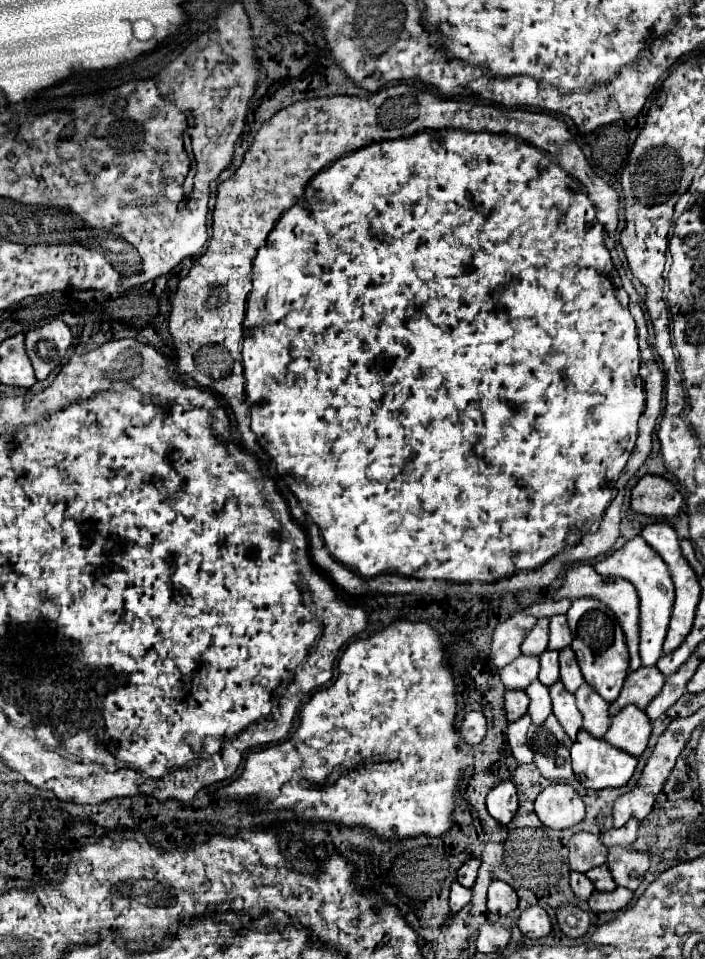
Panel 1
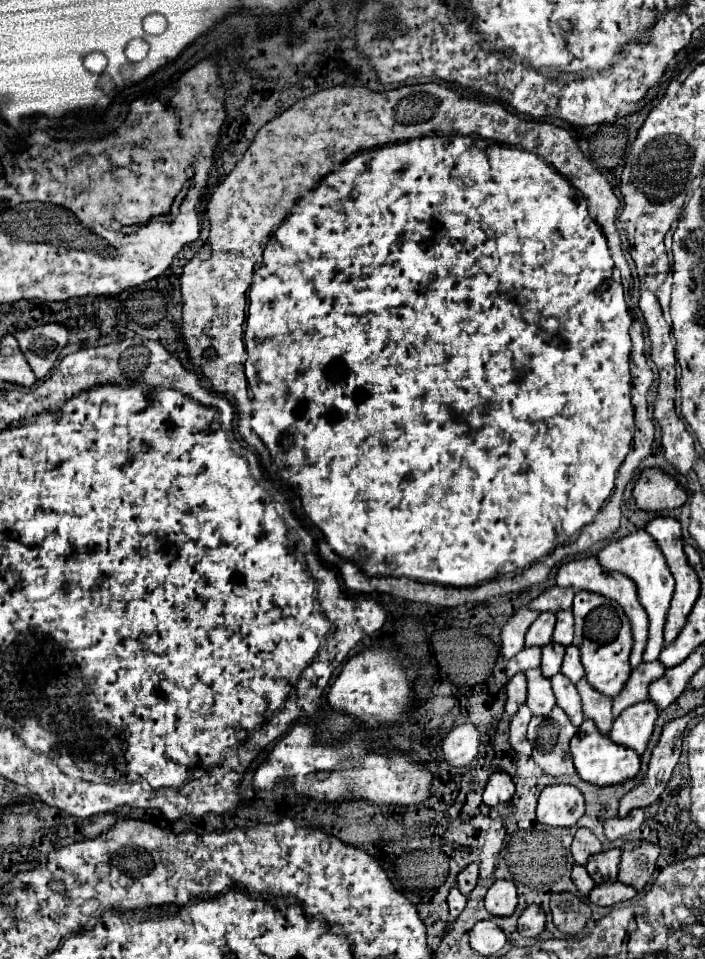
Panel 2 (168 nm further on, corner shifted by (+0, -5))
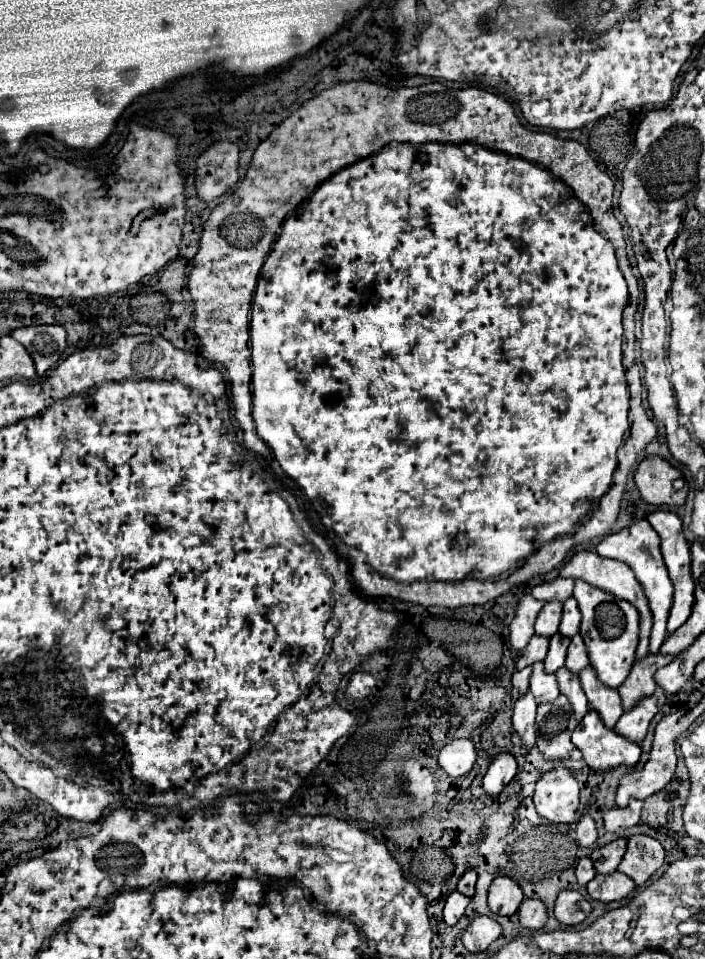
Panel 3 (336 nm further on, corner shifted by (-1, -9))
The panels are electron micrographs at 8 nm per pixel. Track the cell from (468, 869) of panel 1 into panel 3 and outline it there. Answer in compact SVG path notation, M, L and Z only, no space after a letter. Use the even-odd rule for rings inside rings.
M467 870L467 872L461 876L461 880L459 880L459 884L457 884L457 890L459 890L461 894L465 894L465 896L473 896L473 894L475 894L475 882L477 882L477 872L475 872L475 870Z

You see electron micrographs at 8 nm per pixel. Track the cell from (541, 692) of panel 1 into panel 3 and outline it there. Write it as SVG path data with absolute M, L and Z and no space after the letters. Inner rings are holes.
M533 664L533 674L531 674L531 686L529 692L535 696L537 704L553 702L559 696L557 680L555 674L547 674L543 670L543 664Z

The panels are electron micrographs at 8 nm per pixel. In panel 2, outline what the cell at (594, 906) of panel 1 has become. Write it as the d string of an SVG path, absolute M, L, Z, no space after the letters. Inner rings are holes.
M606 882L606 884L596 884L592 888L592 892L588 894L590 902L596 906L614 906L618 902L630 900L636 896L636 890L628 884L620 884L616 882Z

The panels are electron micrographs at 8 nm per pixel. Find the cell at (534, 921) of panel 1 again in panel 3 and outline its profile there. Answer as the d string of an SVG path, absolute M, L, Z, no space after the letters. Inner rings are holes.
M523 900L517 914L519 914L521 926L527 930L541 930L547 922L547 910L541 900Z

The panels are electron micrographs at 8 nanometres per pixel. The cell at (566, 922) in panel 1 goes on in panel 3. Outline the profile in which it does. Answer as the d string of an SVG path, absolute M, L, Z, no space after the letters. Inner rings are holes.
M563 890L555 900L555 918L565 926L581 924L591 912L591 904L575 890Z

